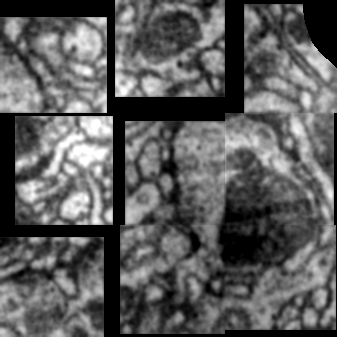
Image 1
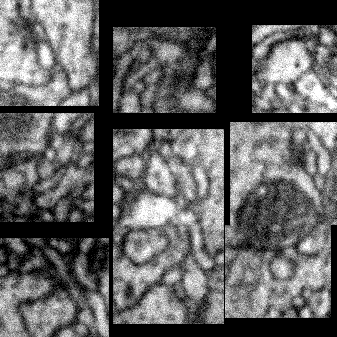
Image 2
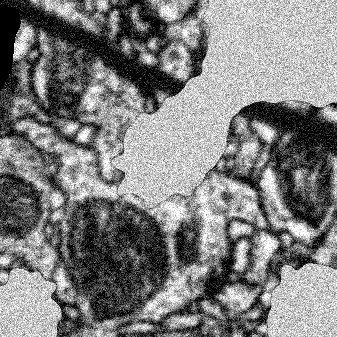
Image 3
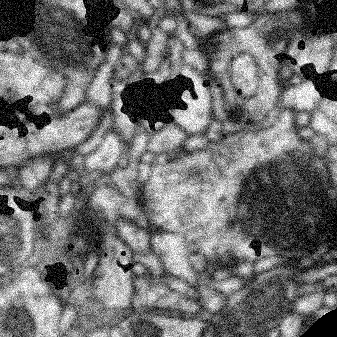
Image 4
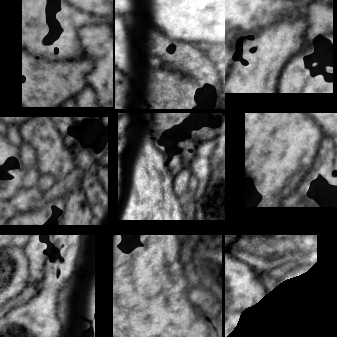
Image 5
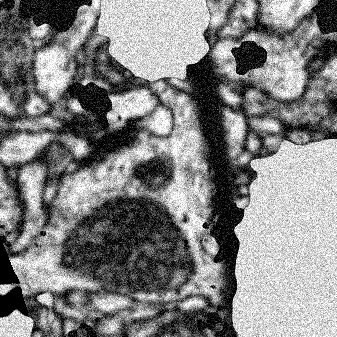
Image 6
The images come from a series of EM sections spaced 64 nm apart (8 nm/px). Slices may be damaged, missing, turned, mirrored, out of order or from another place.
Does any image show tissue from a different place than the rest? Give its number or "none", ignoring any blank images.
5

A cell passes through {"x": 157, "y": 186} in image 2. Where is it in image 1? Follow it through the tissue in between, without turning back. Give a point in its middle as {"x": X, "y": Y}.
{"x": 150, "y": 163}

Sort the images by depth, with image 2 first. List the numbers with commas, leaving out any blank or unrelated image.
2, 4, 1, 3, 6

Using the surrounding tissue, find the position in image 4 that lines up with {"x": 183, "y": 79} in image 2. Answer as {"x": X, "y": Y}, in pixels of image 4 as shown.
{"x": 96, "y": 222}

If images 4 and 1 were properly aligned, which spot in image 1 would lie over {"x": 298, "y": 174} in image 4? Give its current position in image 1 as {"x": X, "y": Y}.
{"x": 244, "y": 238}

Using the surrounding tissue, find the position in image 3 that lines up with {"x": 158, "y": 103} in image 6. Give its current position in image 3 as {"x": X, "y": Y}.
{"x": 253, "y": 236}

